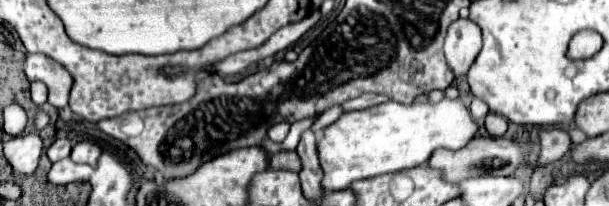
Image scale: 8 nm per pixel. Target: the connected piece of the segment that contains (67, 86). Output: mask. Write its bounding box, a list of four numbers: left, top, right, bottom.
[24,54,72,108]

